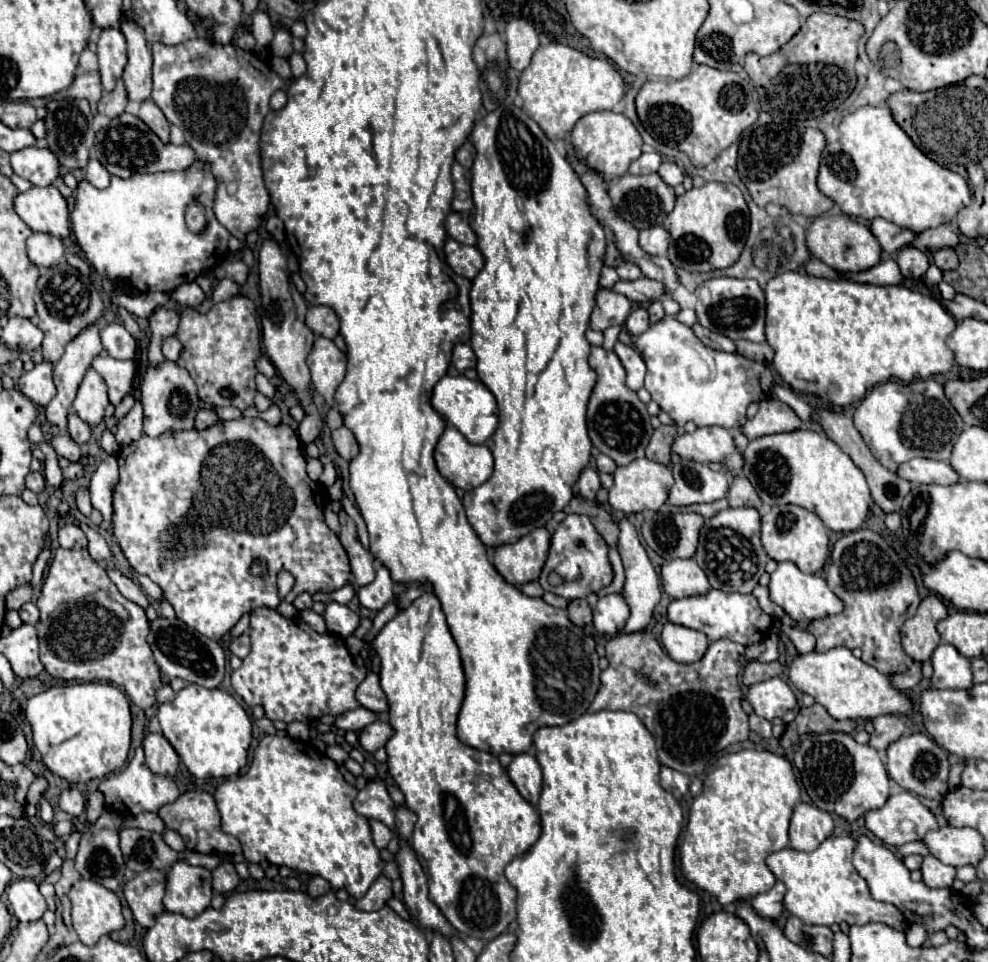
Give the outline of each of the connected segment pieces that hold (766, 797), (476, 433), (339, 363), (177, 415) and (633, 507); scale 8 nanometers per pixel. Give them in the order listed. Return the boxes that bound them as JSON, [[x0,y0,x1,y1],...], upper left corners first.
[[680,748,800,906],[432,374,498,444],[308,336,346,406],[142,362,200,438],[608,458,674,514]]

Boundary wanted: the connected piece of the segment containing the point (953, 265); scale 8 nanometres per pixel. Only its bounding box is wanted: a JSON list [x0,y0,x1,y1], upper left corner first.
[934,248,958,272]

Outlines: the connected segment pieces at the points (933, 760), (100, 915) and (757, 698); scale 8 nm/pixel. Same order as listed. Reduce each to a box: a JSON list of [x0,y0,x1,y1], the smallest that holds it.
[[886,734,950,800],[70,878,124,946],[746,676,796,720]]

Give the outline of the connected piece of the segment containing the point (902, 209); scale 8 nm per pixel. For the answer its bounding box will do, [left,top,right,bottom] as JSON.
[818,104,972,232]

